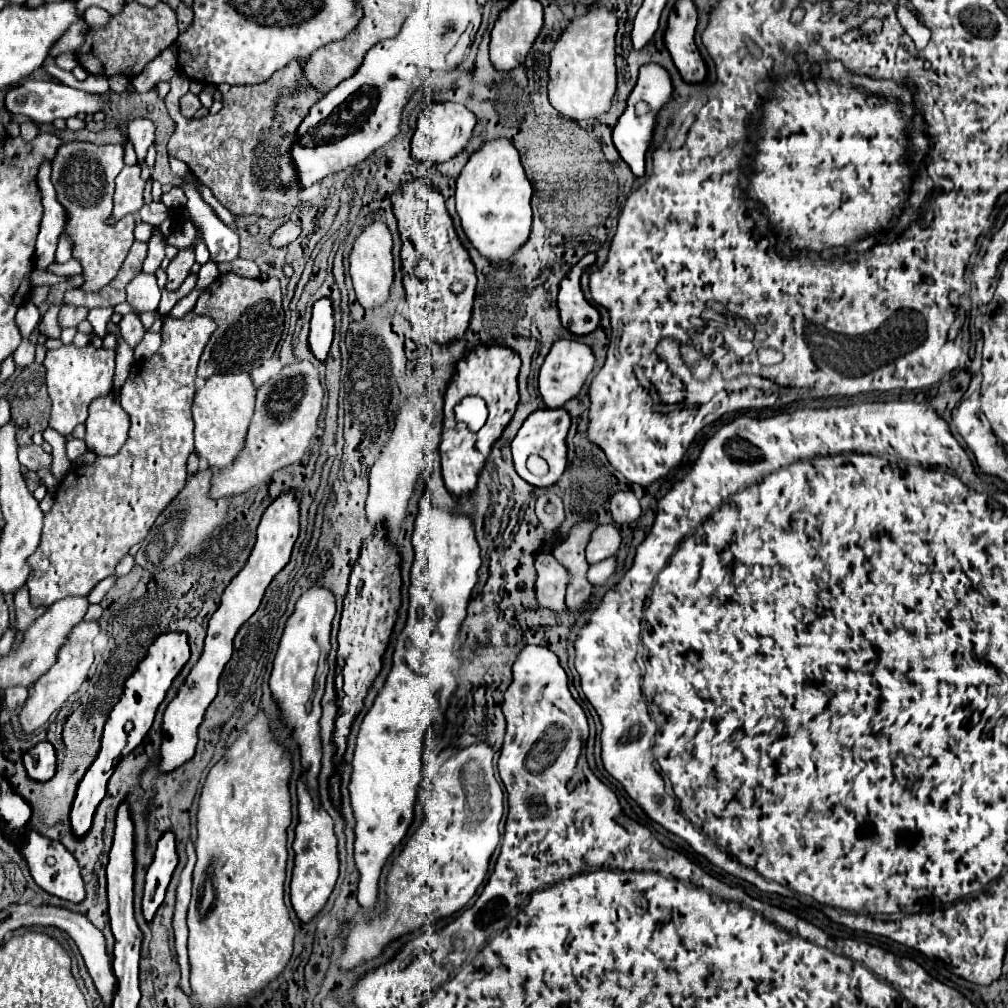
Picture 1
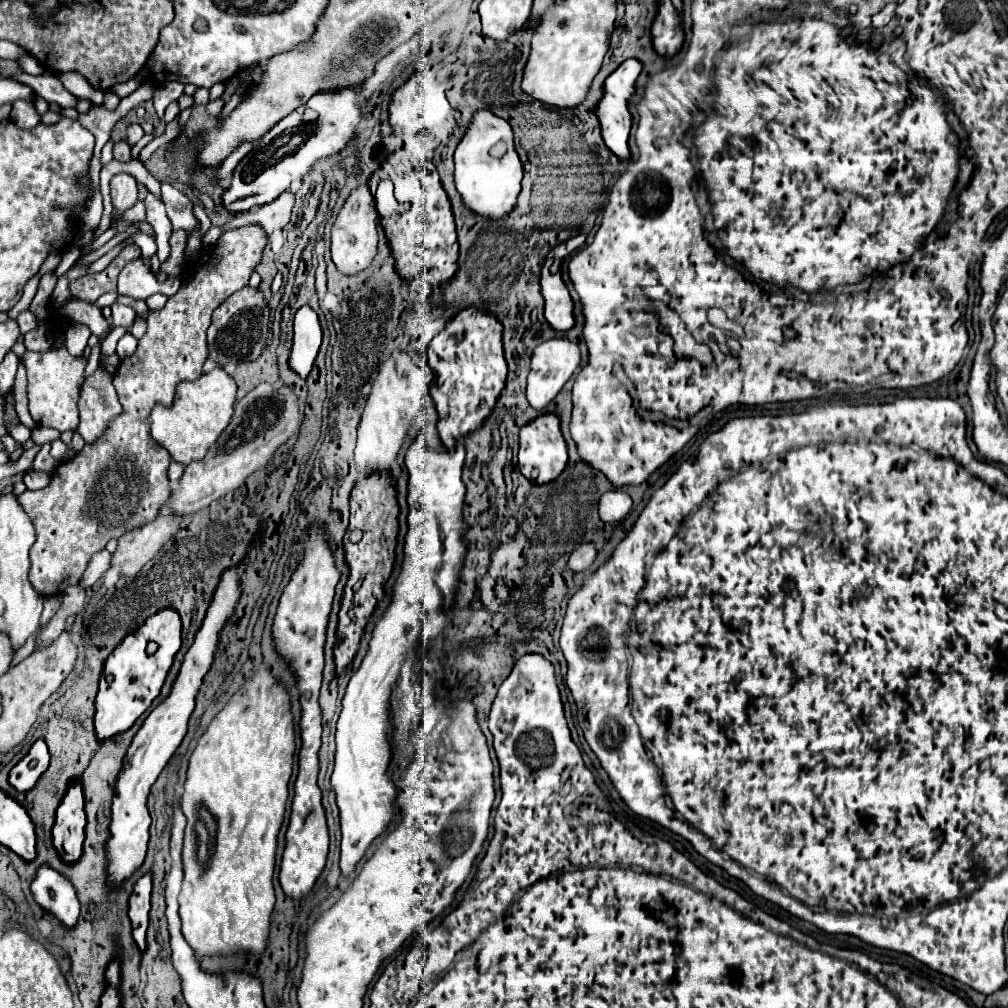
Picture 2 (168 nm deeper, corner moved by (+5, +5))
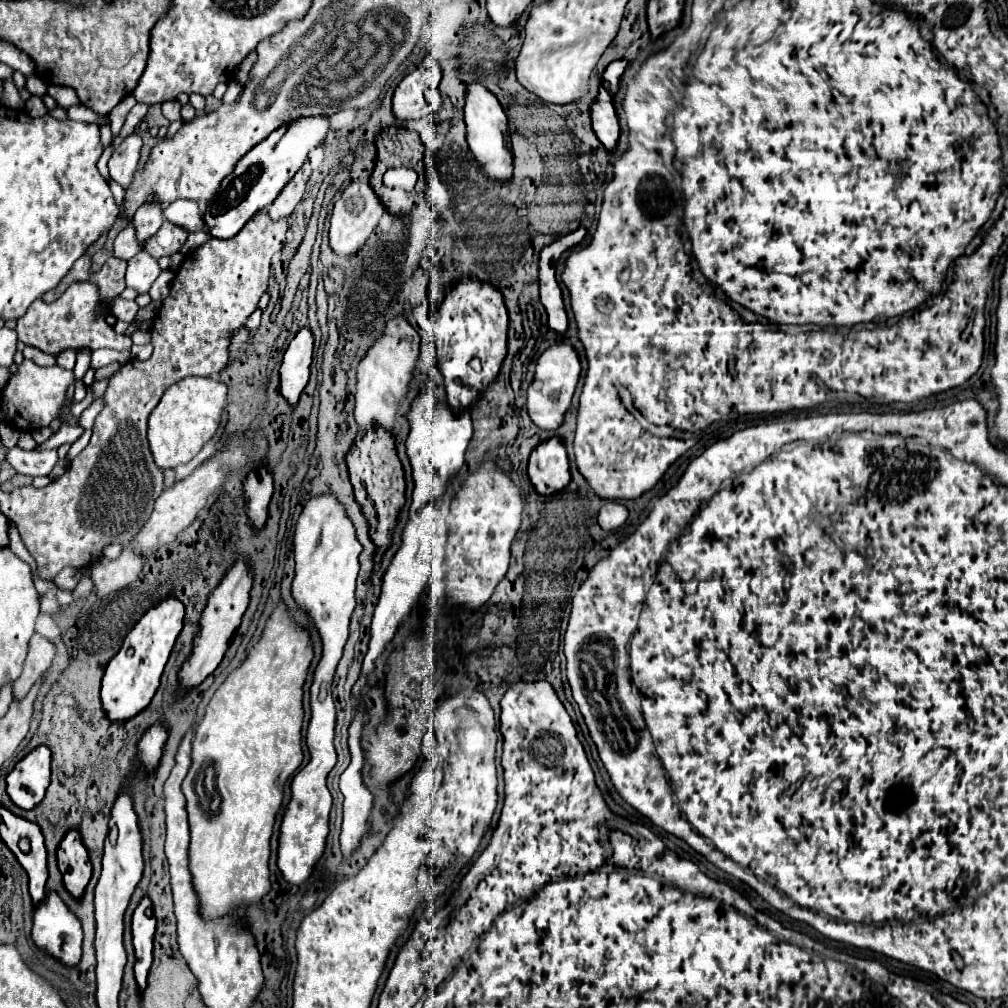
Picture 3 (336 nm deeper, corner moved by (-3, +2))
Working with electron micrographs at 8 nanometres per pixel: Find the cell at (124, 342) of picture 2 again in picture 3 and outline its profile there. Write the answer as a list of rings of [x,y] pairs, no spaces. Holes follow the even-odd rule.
[[[72,282],[70,288],[56,300],[56,302],[42,302],[36,300],[28,306],[26,314],[22,318],[18,318],[18,340],[30,346],[36,346],[42,352],[48,354],[60,354],[66,348],[90,348],[90,350],[98,350],[98,348],[110,348],[110,350],[130,350],[132,348],[132,340],[126,334],[116,334],[112,330],[112,326],[106,324],[104,318],[96,316],[96,308],[100,304],[98,298],[98,290],[92,282]]]

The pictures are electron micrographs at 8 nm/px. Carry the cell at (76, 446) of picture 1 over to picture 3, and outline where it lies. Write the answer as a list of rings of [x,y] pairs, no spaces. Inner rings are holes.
[[[14,446],[6,452],[6,460],[16,472],[28,474],[34,478],[34,476],[48,476],[60,458],[58,458],[58,450],[44,450],[44,452],[30,450],[30,452],[26,452],[26,450]]]

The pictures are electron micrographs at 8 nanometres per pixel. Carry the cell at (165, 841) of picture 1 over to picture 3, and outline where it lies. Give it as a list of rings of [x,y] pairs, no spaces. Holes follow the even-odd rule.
[[[144,896],[132,916],[132,938],[134,938],[134,950],[136,950],[134,974],[140,990],[146,988],[146,976],[152,964],[154,932],[156,932],[156,916],[152,910],[152,900]]]

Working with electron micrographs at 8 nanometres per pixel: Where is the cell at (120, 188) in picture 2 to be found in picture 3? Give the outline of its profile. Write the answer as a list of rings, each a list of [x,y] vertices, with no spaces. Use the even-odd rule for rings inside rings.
[[[130,134],[112,154],[108,168],[110,168],[110,176],[114,182],[118,182],[122,188],[128,188],[132,184],[136,166],[138,166],[138,158],[140,158],[140,148],[142,148],[142,140],[138,134]]]

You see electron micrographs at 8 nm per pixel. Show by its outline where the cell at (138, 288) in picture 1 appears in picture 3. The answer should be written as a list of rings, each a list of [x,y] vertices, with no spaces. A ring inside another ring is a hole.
[[[146,250],[138,252],[134,258],[128,260],[126,268],[126,286],[134,288],[138,294],[148,294],[154,280],[160,274],[158,260],[152,258]]]

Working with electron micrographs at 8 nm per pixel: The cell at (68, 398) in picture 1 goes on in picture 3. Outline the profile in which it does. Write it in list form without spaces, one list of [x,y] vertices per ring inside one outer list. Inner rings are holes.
[[[24,360],[18,368],[18,374],[14,374],[4,390],[4,398],[8,400],[10,408],[10,422],[14,422],[16,428],[44,428],[54,418],[60,422],[66,422],[70,426],[78,426],[78,418],[70,412],[70,402],[66,400],[68,386],[74,382],[74,372],[60,368],[60,366],[38,366],[32,360]]]

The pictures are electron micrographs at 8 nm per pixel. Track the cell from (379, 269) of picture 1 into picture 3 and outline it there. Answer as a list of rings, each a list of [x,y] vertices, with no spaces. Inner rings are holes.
[[[352,182],[342,192],[342,198],[334,204],[334,212],[330,216],[330,246],[332,246],[332,250],[344,258],[358,254],[364,248],[364,244],[368,242],[368,238],[374,234],[382,214],[384,214],[384,206],[380,204],[372,186],[366,182]]]

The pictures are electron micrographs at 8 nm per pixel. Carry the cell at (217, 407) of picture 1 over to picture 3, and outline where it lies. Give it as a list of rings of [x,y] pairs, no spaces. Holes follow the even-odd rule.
[[[194,376],[172,384],[164,392],[160,404],[152,410],[152,416],[148,420],[148,440],[154,462],[162,470],[176,468],[178,464],[188,464],[202,450],[202,446],[216,434],[226,404],[228,386],[220,380]]]

